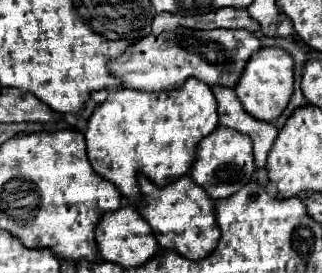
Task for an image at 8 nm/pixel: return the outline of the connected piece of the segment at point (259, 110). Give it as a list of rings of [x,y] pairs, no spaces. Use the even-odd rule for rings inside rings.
[[[260,47],[248,59],[238,79],[238,99],[242,107],[260,121],[274,121],[288,105],[294,91],[294,61],[280,47]]]

